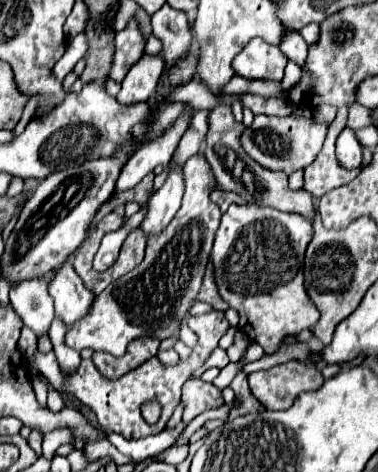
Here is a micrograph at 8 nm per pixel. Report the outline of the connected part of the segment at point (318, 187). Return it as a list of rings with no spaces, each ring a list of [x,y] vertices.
[[[347,112],[337,114],[333,124],[329,126],[323,150],[303,170],[305,172],[305,190],[309,194],[313,194],[313,198],[321,198],[323,194],[331,192],[333,188],[339,188],[339,186],[351,182],[361,172],[359,168],[357,170],[341,170],[341,166],[337,166],[337,162],[335,162],[335,140],[337,140],[339,132],[345,128],[345,122],[347,122]]]

